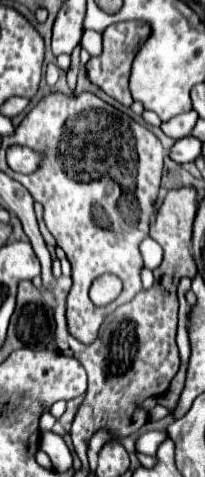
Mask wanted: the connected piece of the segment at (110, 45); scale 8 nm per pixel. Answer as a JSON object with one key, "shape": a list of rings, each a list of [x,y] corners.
{"shape":[[[115,23],[103,31],[103,53],[101,57],[93,57],[87,63],[89,80],[102,89],[107,95],[117,99],[121,105],[127,105],[129,91],[129,77],[131,77],[131,63],[137,55],[141,43],[151,35],[151,27],[147,23]]]}

